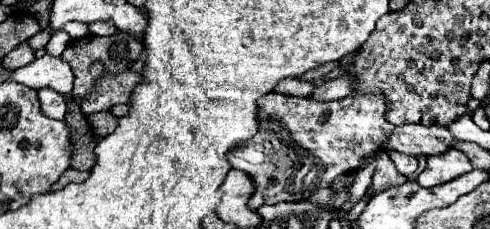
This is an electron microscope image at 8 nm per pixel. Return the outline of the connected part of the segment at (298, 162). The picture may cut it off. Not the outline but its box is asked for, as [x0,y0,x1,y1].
[229,92,395,210]

